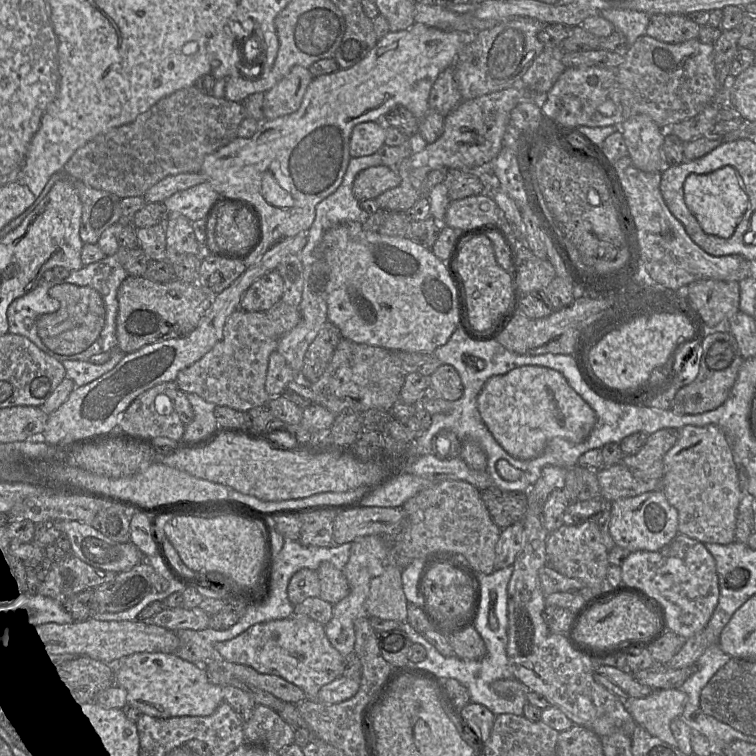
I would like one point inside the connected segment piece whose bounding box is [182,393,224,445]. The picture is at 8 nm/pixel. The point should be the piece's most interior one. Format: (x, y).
(203, 426)

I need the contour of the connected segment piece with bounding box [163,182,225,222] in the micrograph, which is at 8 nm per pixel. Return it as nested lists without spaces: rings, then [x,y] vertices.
[[[208,182],[176,192],[163,204],[167,215],[179,213],[191,222],[208,216],[213,205],[225,196],[220,196]]]

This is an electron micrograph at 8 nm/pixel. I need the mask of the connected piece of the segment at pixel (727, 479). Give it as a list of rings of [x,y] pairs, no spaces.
[[[686,425],[681,428],[681,436],[676,444],[665,454],[661,491],[668,502],[678,512],[678,533],[701,543],[727,545],[735,541],[736,517],[743,490],[740,485],[738,466],[723,431],[716,425],[703,427]]]

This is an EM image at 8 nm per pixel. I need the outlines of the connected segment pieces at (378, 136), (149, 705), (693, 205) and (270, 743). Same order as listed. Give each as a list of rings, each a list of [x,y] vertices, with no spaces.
[[[380,121],[362,122],[354,126],[350,141],[350,157],[357,158],[376,153],[385,143],[386,125]]]
[[[133,653],[121,658],[114,665],[114,683],[127,691],[127,705],[138,709],[141,714],[168,719],[182,716],[207,717],[223,703],[222,687],[210,682],[206,673],[197,665],[182,660],[174,654]]]
[[[725,166],[707,174],[690,174],[684,182],[684,200],[702,230],[710,235],[730,238],[748,209],[748,195],[739,173]]]
[[[256,705],[251,718],[243,723],[244,743],[279,752],[294,741],[294,730],[277,712]]]

